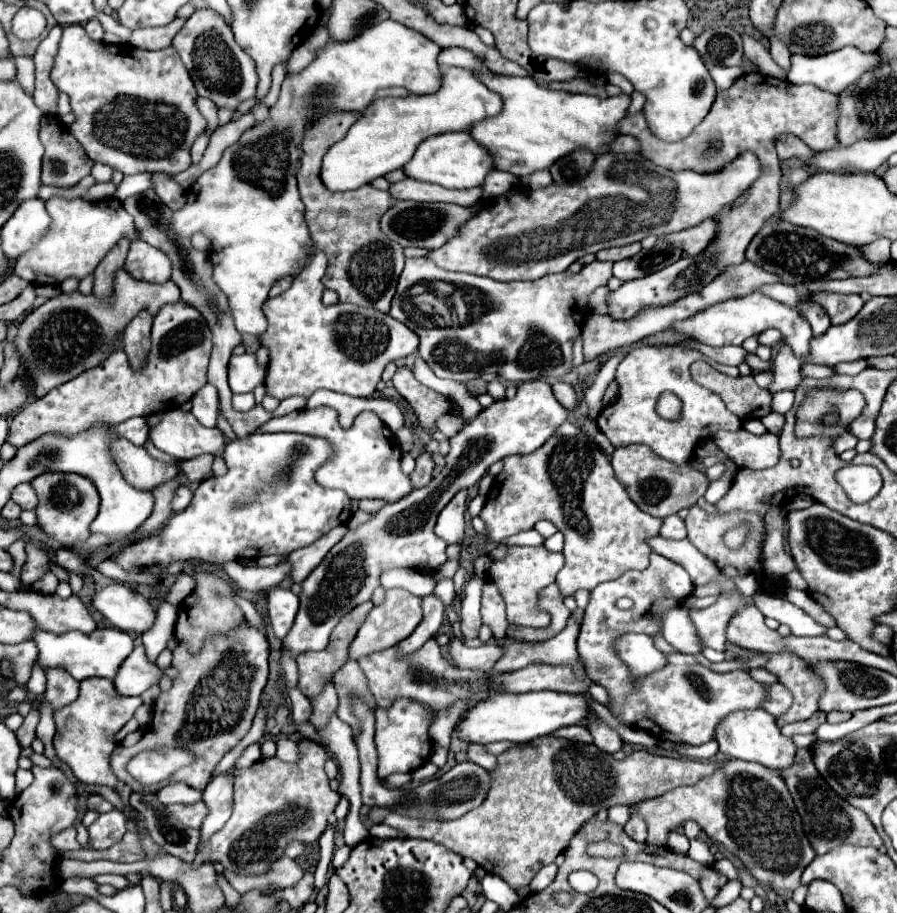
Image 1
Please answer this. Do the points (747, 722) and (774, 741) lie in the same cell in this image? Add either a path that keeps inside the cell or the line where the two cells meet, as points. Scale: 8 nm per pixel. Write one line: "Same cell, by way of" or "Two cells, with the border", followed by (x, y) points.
Same cell, by way of (760, 735)

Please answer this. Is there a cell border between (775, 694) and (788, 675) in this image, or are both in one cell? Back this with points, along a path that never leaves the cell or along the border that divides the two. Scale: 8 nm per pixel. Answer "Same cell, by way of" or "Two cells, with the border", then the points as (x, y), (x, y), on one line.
Two cells, with the border (776, 717), (785, 714), (793, 702), (792, 693), (789, 693), (789, 690), (778, 682)

